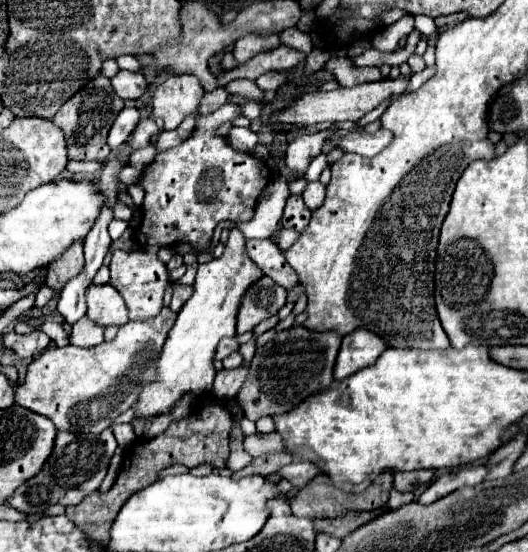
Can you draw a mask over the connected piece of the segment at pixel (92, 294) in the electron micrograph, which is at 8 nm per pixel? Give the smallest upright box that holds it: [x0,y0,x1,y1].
[86,284,128,326]

